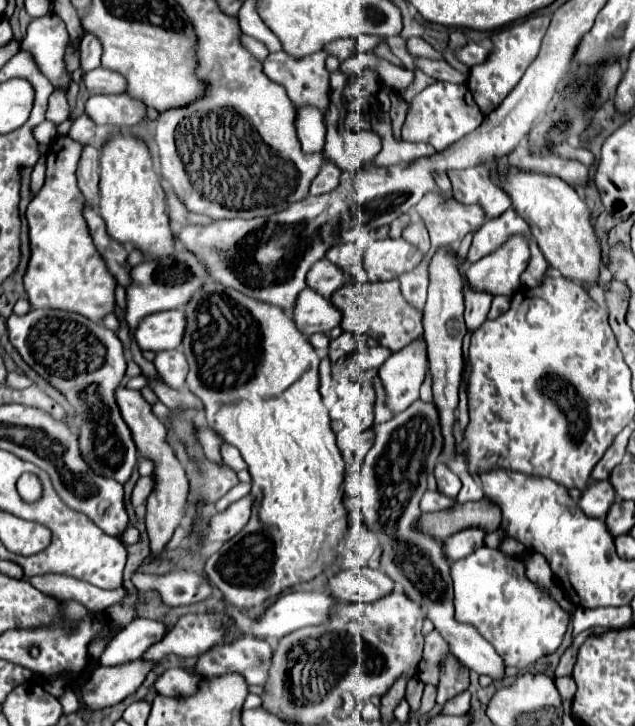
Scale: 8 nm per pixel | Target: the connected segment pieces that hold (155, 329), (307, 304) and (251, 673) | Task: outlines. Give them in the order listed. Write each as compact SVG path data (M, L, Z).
M171 309L171 311L159 311L143 317L133 333L137 345L141 351L165 351L175 349L183 341L183 311Z
M309 287L299 293L293 307L293 319L297 329L307 337L313 333L329 333L339 325L339 313L335 307Z
M237 635L227 647L215 647L201 655L193 667L197 677L215 677L237 671L249 685L263 685L267 681L267 667L271 665L271 647L263 639Z

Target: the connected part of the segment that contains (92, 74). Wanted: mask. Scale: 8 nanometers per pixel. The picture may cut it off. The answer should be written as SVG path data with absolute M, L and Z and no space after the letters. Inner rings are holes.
M97 67L83 75L83 85L89 91L89 95L111 95L111 93L123 93L125 83L121 75L115 75L115 71L107 71L103 67Z

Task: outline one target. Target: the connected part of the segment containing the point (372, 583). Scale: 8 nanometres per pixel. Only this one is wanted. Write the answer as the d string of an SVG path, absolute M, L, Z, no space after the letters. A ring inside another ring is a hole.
M347 569L335 573L327 581L327 591L333 599L345 603L371 603L391 591L393 581L379 569Z

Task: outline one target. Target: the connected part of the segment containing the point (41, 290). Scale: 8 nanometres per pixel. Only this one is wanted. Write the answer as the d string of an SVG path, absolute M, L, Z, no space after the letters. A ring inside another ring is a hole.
M57 137L49 149L47 149L47 177L45 185L41 187L41 193L37 193L29 207L27 207L27 223L29 223L29 247L31 247L31 259L27 265L27 271L23 275L23 287L27 293L27 299L33 309L49 307L49 309L63 309L63 311L75 311L85 315L91 321L99 321L105 315L113 313L115 307L115 279L111 279L111 273L107 267L103 267L103 259L95 255L95 247L91 243L91 235L87 231L87 225L83 223L83 193L77 187L77 161L81 157L83 145L73 141L71 137Z

